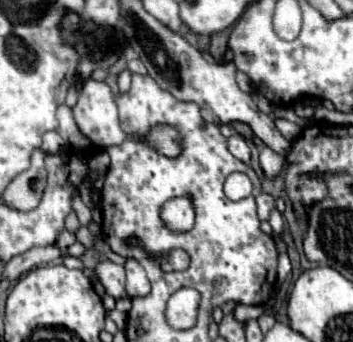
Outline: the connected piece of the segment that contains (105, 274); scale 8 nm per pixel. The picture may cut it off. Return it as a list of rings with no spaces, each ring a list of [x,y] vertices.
[[[102,261],[98,263],[96,267],[96,275],[100,279],[100,283],[104,285],[106,293],[110,297],[114,297],[116,301],[120,299],[126,299],[128,293],[124,289],[124,281],[126,281],[126,273],[124,273],[124,267],[122,265],[116,265],[112,261]]]

